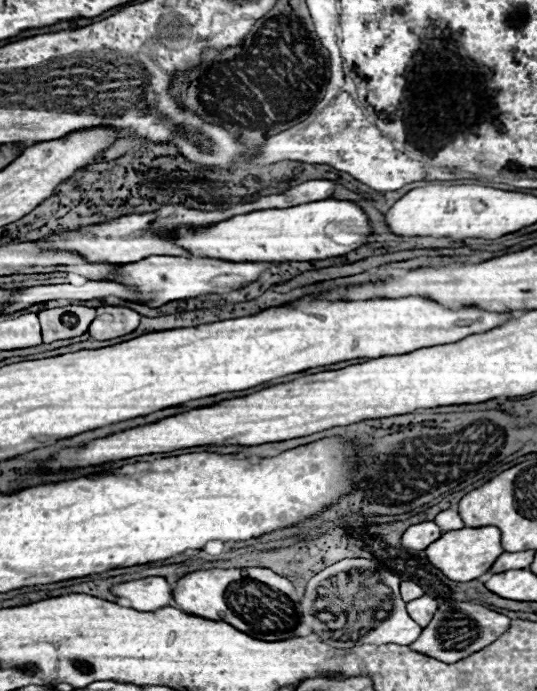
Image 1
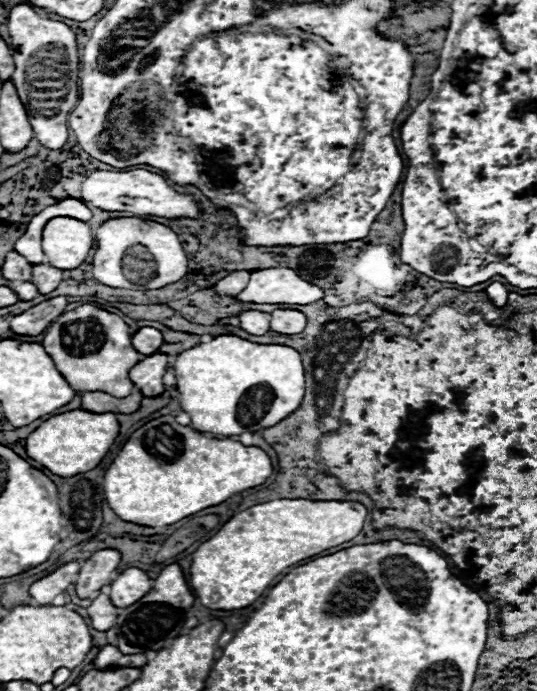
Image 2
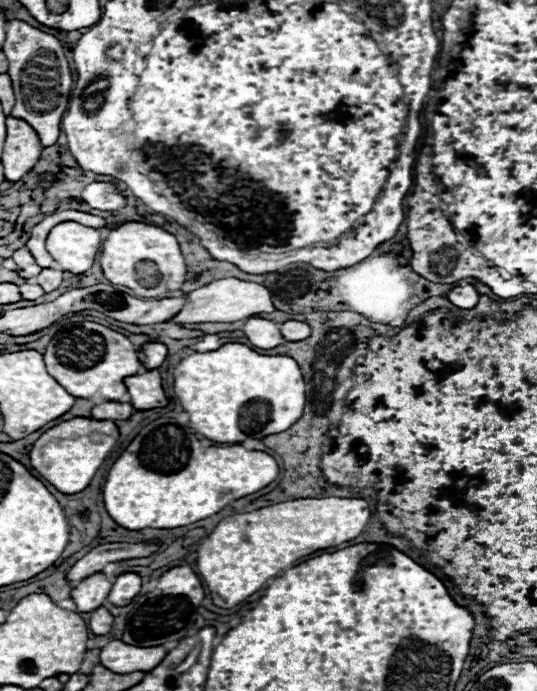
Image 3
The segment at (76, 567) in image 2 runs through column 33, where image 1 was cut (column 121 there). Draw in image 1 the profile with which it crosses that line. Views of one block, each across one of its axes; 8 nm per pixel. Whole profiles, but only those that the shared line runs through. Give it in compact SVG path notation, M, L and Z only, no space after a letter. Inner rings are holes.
M158 576L116 584L112 592L120 598L130 600L132 608L140 612L156 612L172 604L172 586Z

